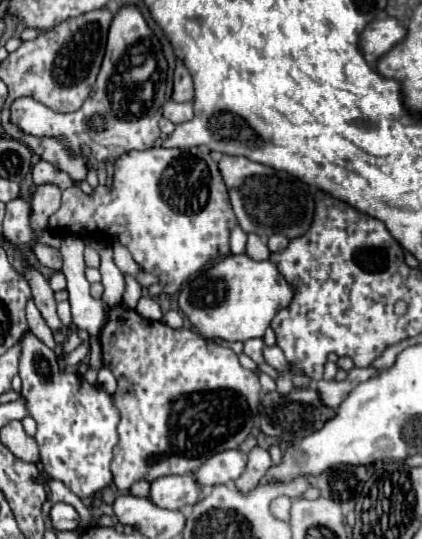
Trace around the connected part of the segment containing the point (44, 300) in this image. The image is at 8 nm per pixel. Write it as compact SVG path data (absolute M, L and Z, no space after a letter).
M29 266L25 270L25 274L27 274L27 278L31 278L31 290L33 290L35 306L39 308L39 312L43 312L43 318L47 320L49 328L53 330L55 342L63 344L67 334L69 334L69 328L63 326L59 316L57 316L57 302L55 302L55 296L53 296L53 290L51 290L49 282L33 266Z

